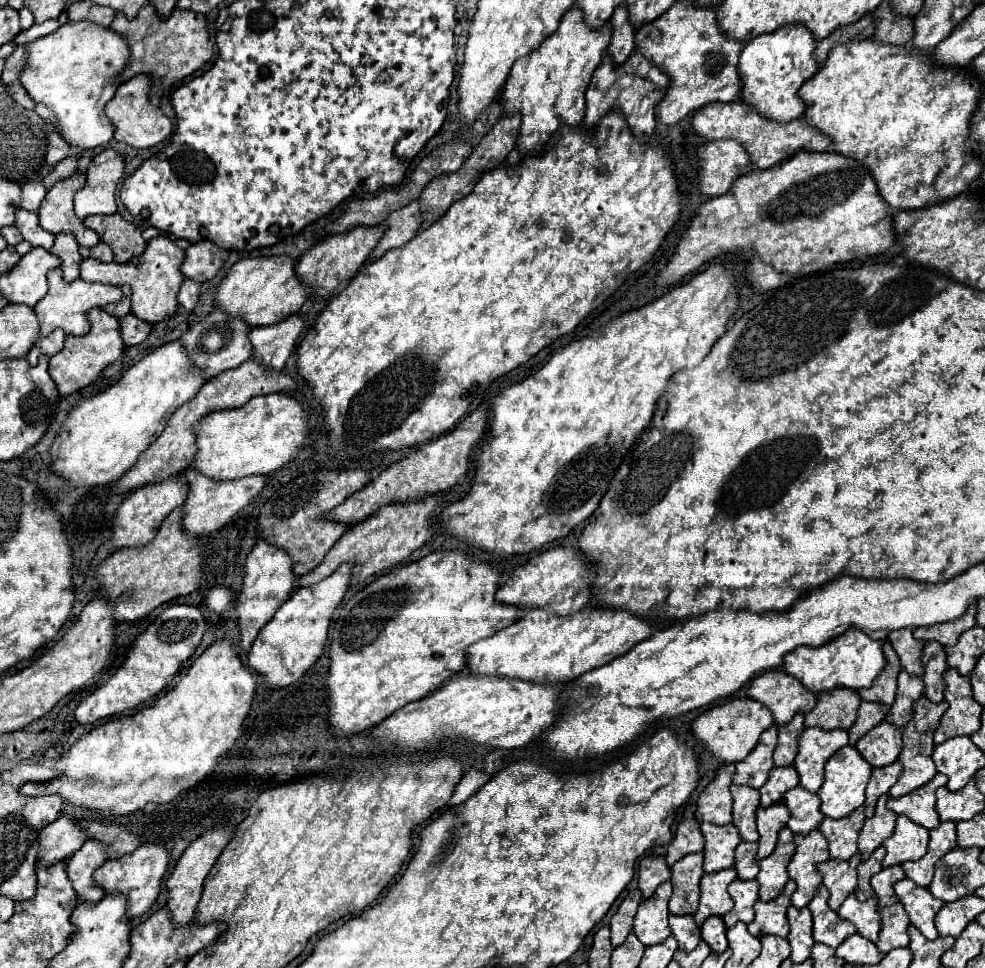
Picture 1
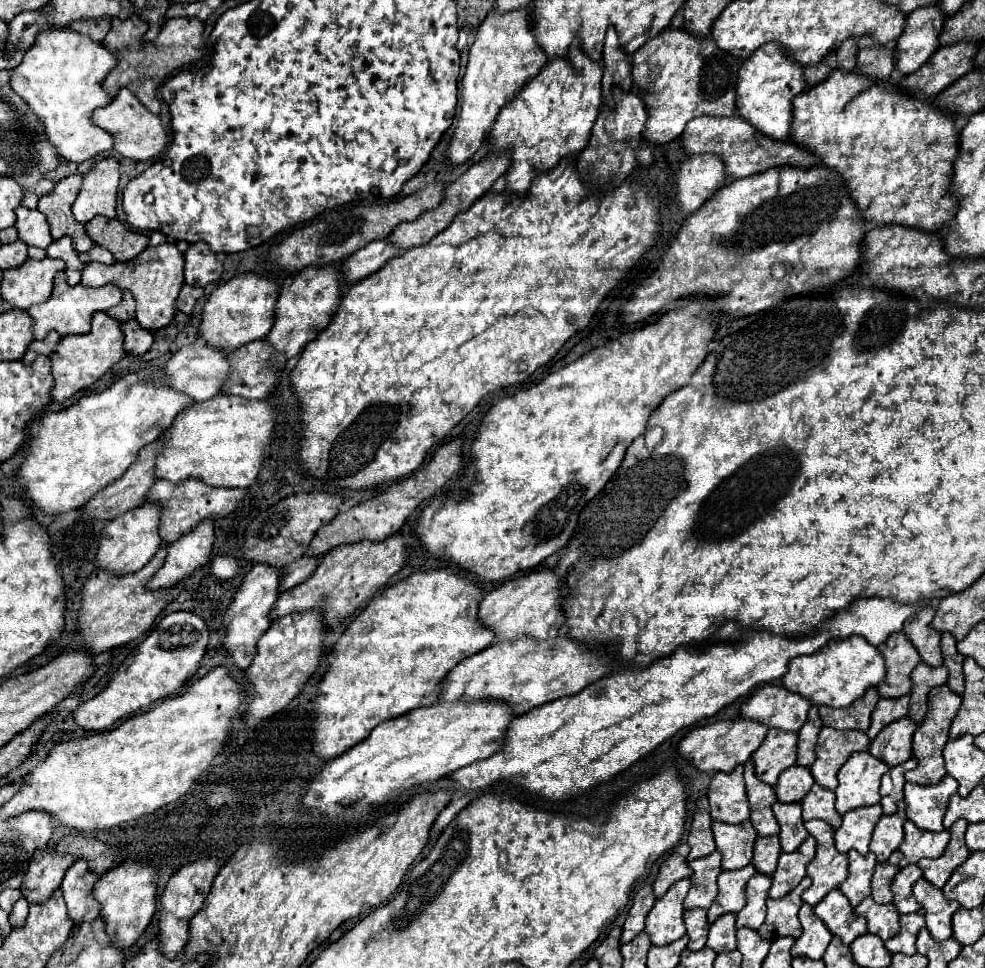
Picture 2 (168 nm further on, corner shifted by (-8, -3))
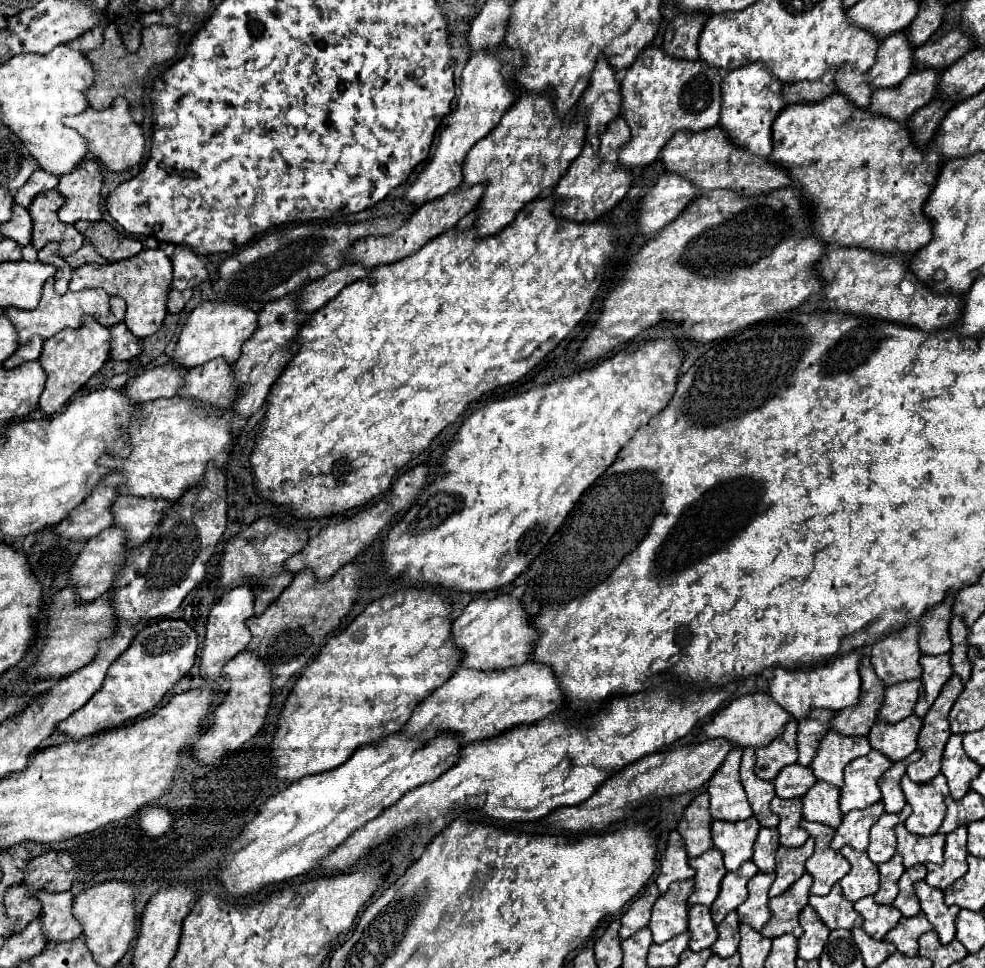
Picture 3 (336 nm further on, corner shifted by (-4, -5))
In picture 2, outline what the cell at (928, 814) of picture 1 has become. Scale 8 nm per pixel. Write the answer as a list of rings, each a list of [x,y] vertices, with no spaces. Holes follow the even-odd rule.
[[[945,776],[939,784],[931,784],[931,786],[905,782],[907,818],[917,828],[929,832],[941,832],[943,816],[947,812],[947,802],[955,792],[957,792],[957,782],[951,776]]]

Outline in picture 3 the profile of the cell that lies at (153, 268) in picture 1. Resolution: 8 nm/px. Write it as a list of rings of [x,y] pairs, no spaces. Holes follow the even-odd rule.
[[[155,248],[155,250],[141,250],[133,258],[111,262],[105,266],[83,264],[81,268],[73,270],[69,288],[75,292],[87,288],[103,288],[109,296],[121,296],[127,302],[127,314],[123,322],[137,338],[147,338],[159,330],[159,326],[167,316],[167,294],[171,290],[171,280],[173,280],[171,260],[165,256],[161,248]]]

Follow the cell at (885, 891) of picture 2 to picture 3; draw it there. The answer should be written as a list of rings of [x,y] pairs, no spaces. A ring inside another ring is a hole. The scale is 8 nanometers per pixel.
[[[895,854],[889,862],[879,864],[879,892],[873,896],[879,904],[893,904],[897,896],[897,882],[903,872],[903,858],[899,854]]]

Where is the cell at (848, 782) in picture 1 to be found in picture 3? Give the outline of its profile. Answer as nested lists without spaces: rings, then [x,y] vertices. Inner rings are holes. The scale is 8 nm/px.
[[[871,750],[867,756],[853,760],[845,768],[845,782],[841,786],[841,812],[867,808],[881,800],[877,780],[891,766],[881,752]]]

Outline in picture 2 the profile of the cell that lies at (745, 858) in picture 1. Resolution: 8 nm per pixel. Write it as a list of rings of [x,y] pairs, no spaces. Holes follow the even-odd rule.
[[[777,836],[757,838],[755,852],[753,852],[753,864],[755,864],[757,872],[773,874],[775,868],[777,868],[779,854],[781,854],[781,846],[779,846],[779,838]]]

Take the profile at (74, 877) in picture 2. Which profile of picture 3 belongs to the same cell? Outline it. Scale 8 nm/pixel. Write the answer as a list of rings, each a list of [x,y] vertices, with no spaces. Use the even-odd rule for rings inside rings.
[[[39,890],[39,900],[43,904],[43,930],[51,942],[67,942],[79,938],[83,926],[73,916],[73,894],[71,892],[47,892]]]

